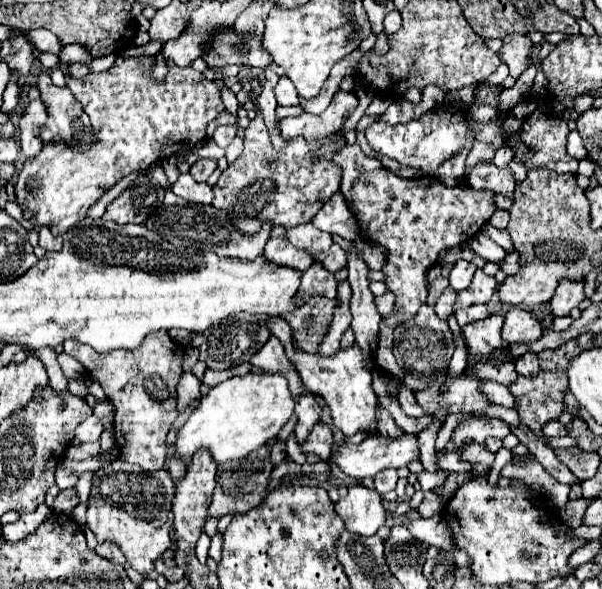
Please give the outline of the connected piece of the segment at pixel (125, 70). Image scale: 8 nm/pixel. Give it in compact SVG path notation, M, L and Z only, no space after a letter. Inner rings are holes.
M154 55L142 56L142 58L116 58L114 66L100 74L88 74L84 78L76 79L66 76L66 85L72 94L82 102L86 108L92 126L96 130L98 144L88 154L76 154L68 150L62 144L46 144L42 152L30 160L24 162L22 172L16 180L16 204L22 210L30 210L32 218L40 226L48 226L52 234L66 234L68 228L76 226L80 220L86 218L86 212L90 206L94 206L106 190L110 190L118 180L128 176L134 170L144 170L148 164L164 160L168 156L182 154L184 150L194 148L198 142L206 138L206 126L218 118L226 108L220 100L220 88L208 80L202 72L196 72L194 68L178 68L170 70L163 84L152 78L152 64Z

